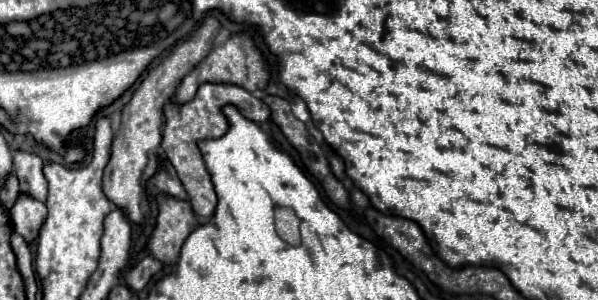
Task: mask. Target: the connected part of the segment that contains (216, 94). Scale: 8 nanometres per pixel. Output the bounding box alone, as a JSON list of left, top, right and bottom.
[162,84,270,218]

